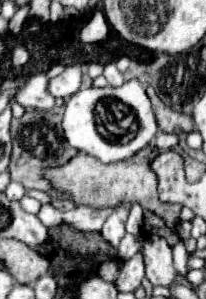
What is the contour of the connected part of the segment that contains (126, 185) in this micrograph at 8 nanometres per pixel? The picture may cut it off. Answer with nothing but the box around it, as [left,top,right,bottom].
[46,149,180,229]

